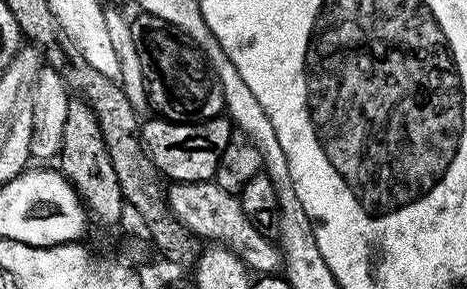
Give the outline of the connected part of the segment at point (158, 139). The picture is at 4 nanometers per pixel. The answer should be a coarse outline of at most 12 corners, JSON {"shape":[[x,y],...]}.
{"shape":[[150,117],[140,138],[159,175],[211,182],[232,138],[226,117]]}

